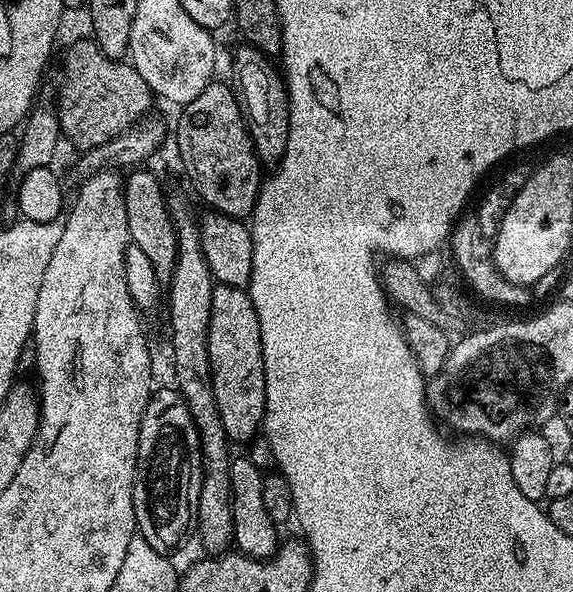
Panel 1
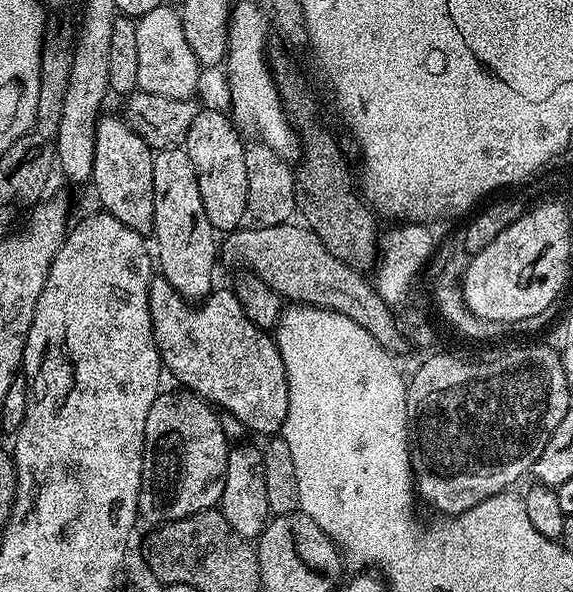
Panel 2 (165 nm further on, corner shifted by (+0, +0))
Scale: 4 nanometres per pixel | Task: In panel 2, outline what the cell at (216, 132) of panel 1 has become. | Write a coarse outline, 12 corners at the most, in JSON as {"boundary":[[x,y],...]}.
{"boundary":[[197,111],[182,147],[210,226],[248,216],[246,140],[227,111]]}

